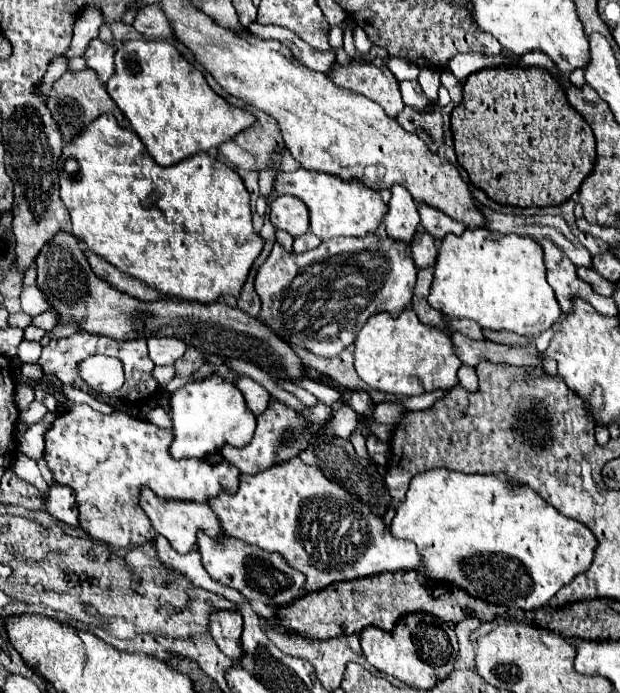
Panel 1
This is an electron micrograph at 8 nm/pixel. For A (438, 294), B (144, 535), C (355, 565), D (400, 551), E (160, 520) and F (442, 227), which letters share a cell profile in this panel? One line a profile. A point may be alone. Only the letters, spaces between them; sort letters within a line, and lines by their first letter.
A
B
C D
E
F

